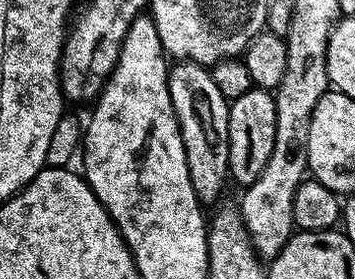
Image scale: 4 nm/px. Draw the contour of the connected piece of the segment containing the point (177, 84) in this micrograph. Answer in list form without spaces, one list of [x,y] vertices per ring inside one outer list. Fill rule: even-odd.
[[[177,62],[169,70],[169,93],[173,109],[177,115],[177,125],[183,138],[183,150],[187,154],[187,170],[191,174],[191,186],[195,186],[197,200],[202,206],[216,205],[225,192],[225,180],[230,179],[229,174],[229,106],[230,101],[219,94],[215,86],[212,71],[204,64],[192,62]]]

